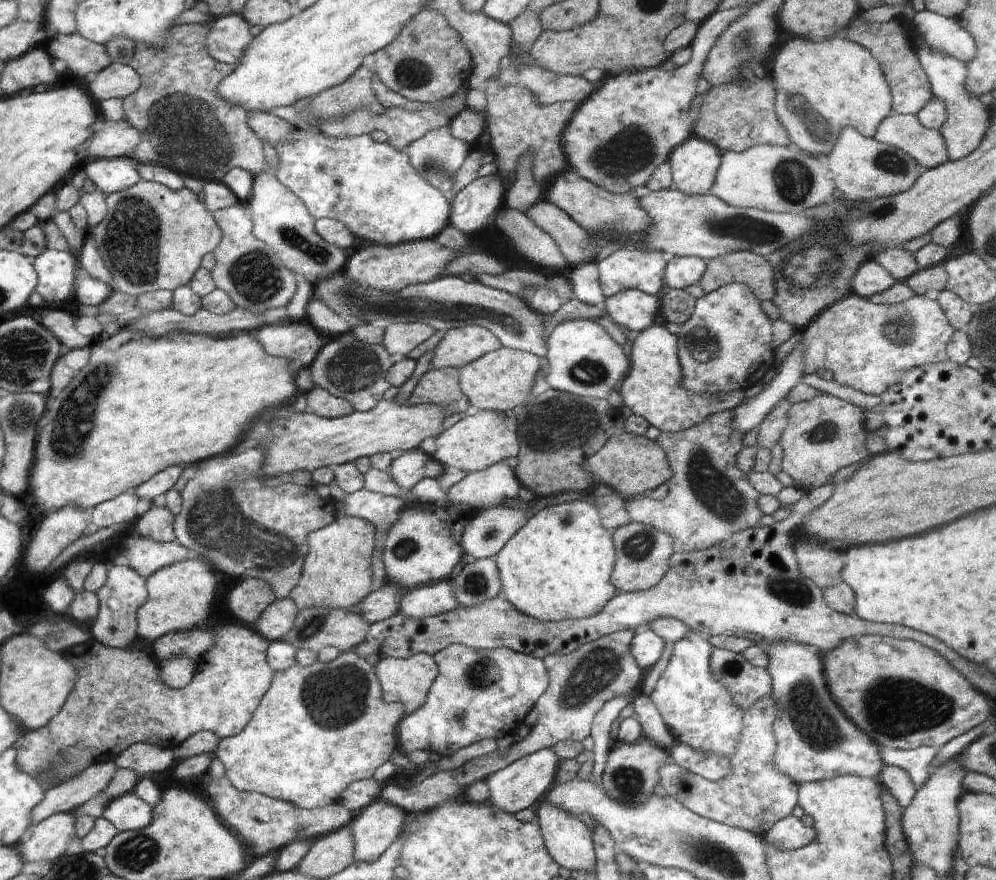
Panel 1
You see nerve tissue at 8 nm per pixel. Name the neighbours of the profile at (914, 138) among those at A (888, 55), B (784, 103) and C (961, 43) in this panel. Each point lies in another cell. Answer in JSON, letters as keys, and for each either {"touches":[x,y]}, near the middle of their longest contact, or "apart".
{"A":{"touches":[902,113]},"B":{"touches":[880,122]},"C":"apart"}

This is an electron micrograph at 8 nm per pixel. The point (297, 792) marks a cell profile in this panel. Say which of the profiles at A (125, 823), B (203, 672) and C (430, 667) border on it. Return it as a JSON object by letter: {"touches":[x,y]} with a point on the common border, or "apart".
{"A":"apart","B":{"touches":[254,712]},"C":{"touches":[389,701]}}

